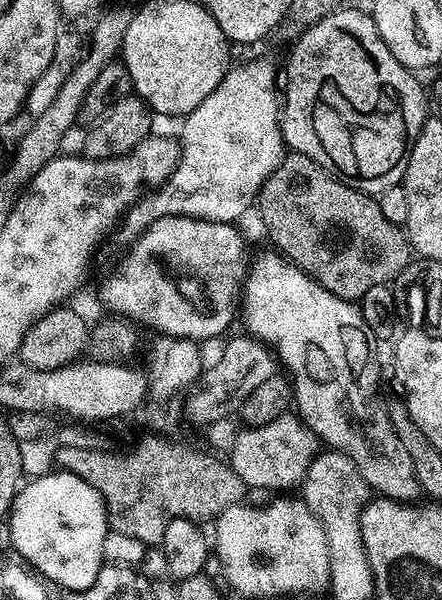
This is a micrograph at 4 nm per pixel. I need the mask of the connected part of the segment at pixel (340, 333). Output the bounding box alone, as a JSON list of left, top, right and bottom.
[241,256,421,502]

